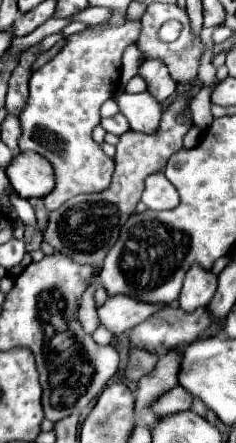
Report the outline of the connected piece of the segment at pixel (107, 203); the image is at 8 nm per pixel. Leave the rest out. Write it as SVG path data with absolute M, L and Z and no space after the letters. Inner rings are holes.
M178 97L170 109L164 111L160 127L156 133L136 133L136 131L128 131L120 137L120 143L116 145L116 171L112 175L112 183L108 189L100 191L100 193L92 193L92 195L78 195L66 201L66 205L58 207L56 211L50 213L50 221L48 227L42 235L42 243L52 245L58 253L74 259L80 265L94 265L94 277L92 283L88 285L88 289L84 291L82 297L82 305L78 311L78 319L82 321L82 327L86 329L86 333L94 333L96 327L100 325L98 321L98 305L94 301L94 291L98 287L98 273L102 269L102 261L106 257L106 253L112 249L112 245L116 243L118 235L120 235L120 227L122 223L128 221L128 217L134 213L142 191L144 191L144 179L148 175L154 175L158 171L162 171L168 163L168 159L182 149L182 139L188 133L188 129L192 127L190 121L186 123L178 123L176 115L182 111L188 111L188 101L190 97Z

